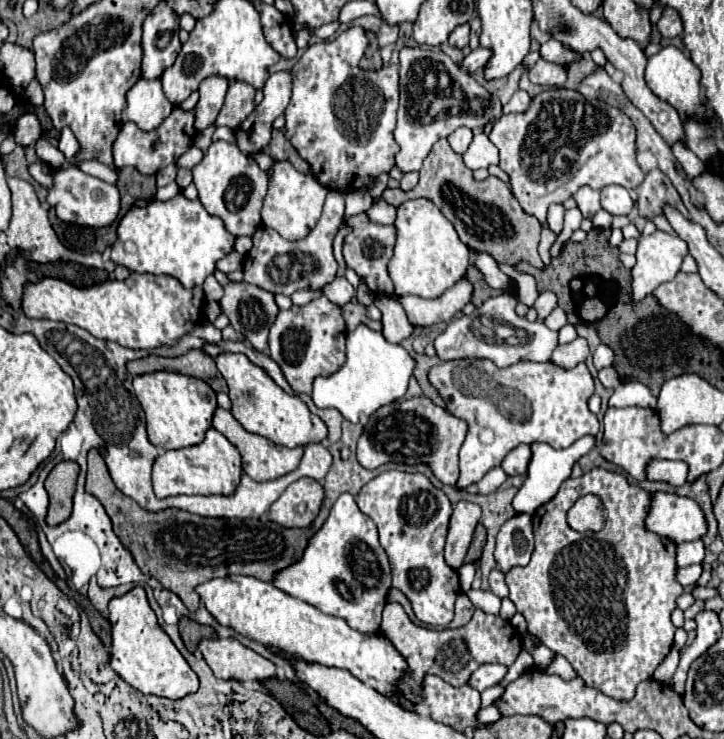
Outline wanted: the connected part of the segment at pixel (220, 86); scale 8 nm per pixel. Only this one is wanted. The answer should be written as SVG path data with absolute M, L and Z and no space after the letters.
M213 76L213 78L205 78L205 82L201 82L199 86L199 102L195 106L195 128L197 132L203 132L205 128L213 126L217 120L217 114L223 106L225 94L227 94L227 78L221 76Z

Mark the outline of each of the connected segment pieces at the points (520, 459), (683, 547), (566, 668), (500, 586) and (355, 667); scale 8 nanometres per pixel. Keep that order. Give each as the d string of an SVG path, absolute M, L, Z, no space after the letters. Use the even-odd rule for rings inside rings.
M521 444L517 448L513 448L501 462L501 468L505 470L507 476L515 476L515 474L523 474L527 470L531 458L531 450L527 444Z
M691 540L691 542L681 542L677 546L677 566L691 566L691 564L701 564L705 556L705 546L701 540Z
M557 654L553 658L553 662L547 666L547 674L557 674L561 676L563 680L573 680L577 676L577 672L573 670L571 662L567 658L561 658L561 654Z
M491 570L489 574L489 586L491 586L491 592L497 594L499 598L505 598L509 592L507 592L507 584L505 584L505 578L503 578L503 572L501 570Z
M253 576L213 578L197 586L197 594L221 626L229 626L251 640L271 648L281 648L293 656L305 658L307 662L345 668L385 696L393 694L395 682L403 674L405 660L387 638L381 634L361 634L349 628L345 620L323 614L315 606L275 588L271 582L263 582Z

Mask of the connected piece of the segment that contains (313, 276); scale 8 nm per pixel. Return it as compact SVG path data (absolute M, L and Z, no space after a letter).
M331 190L327 194L323 214L307 238L289 242L281 238L273 228L259 226L259 230L253 234L253 248L243 258L243 282L249 282L267 292L285 294L285 296L291 296L299 288L313 288L313 290L325 288L337 276L333 238L343 222L343 214L345 214L343 194Z

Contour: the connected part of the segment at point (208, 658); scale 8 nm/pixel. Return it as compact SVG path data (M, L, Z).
M235 638L207 640L199 642L199 652L203 654L207 666L217 678L223 680L265 680L275 676L275 664L251 648L245 648Z

